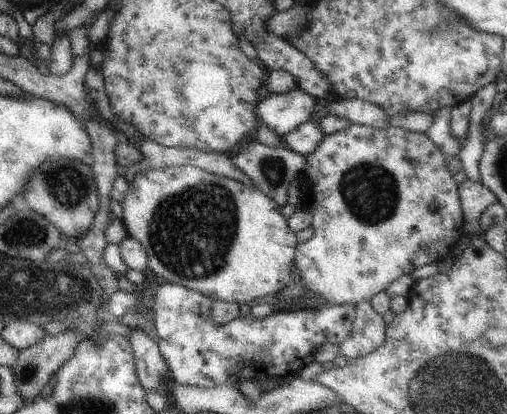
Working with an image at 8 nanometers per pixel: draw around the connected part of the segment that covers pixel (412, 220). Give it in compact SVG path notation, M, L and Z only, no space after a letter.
M351 125L333 134L325 135L311 154L303 156L302 170L299 173L299 176L303 176L300 186L305 189L301 194L302 208L309 210L315 231L311 239L297 245L294 256L295 268L299 270L307 292L332 305L349 303L356 305L358 302L369 302L379 292L387 290L401 276L409 275L415 269L427 264L441 262L454 254L462 234L463 212L461 212L458 185L449 174L446 161L447 158L426 133L408 131L403 127L376 129L368 125Z

